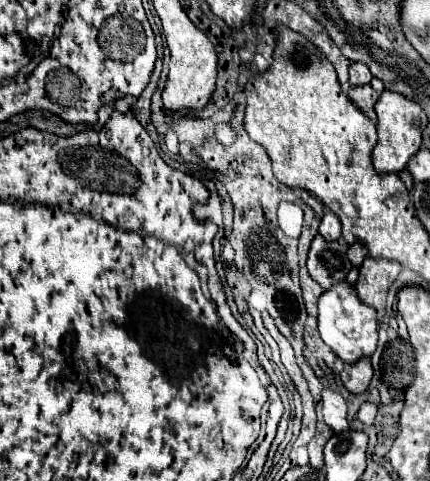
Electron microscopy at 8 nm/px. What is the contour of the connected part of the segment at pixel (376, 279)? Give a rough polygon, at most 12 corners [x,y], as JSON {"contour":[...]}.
{"contour":[[365,257],[355,289],[383,321],[401,265]]}

